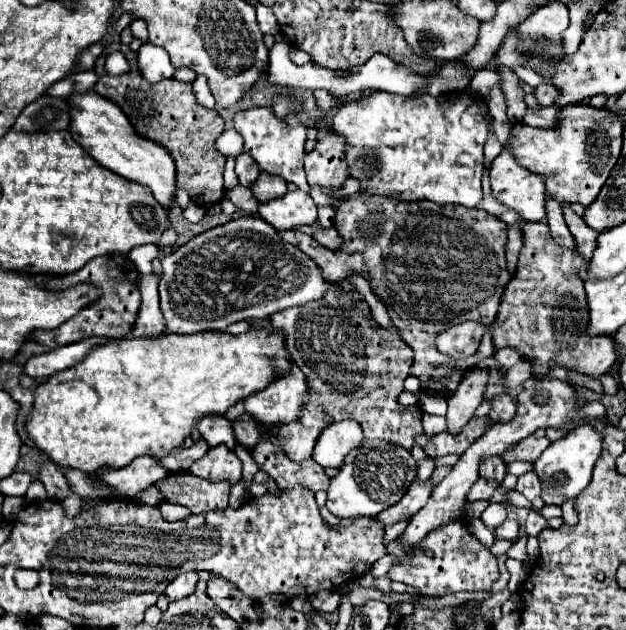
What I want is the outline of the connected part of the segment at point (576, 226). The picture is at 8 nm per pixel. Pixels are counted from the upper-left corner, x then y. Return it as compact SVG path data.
M563 204L563 214L565 214L565 222L573 234L573 240L577 244L577 252L585 258L585 260L591 260L593 256L593 250L597 248L597 232L593 228L589 228L585 224L585 220L581 216L577 216L569 204Z

